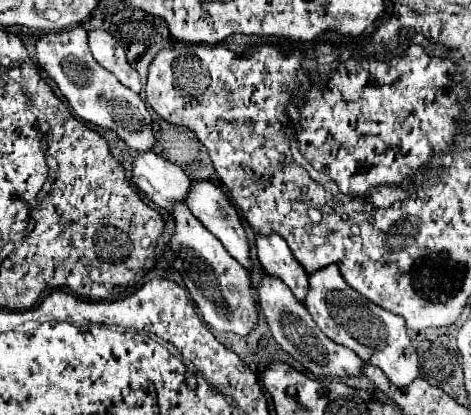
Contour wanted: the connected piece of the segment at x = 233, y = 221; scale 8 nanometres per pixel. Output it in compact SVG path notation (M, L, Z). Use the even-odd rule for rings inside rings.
M191 180L191 190L187 192L185 198L187 208L193 212L193 216L211 232L215 234L215 238L219 238L219 242L225 246L225 250L245 268L251 268L251 260L249 260L249 244L245 238L245 230L243 224L237 216L237 210L233 208L233 204L227 200L227 196L221 192L221 188L217 188L215 184L211 184L209 180Z

